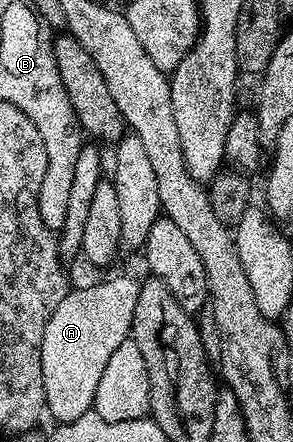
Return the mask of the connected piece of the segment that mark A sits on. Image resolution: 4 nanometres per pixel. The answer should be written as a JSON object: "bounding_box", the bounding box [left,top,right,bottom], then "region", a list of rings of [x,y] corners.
{"bounding_box":[41,277,141,423],"region":[[[109,277],[106,281],[101,281],[98,285],[85,285],[82,289],[77,287],[70,288],[65,294],[63,303],[59,303],[59,307],[55,307],[55,311],[51,315],[51,319],[47,319],[47,327],[43,331],[43,343],[41,344],[41,366],[43,367],[43,395],[45,396],[45,407],[48,416],[54,417],[54,422],[64,423],[66,421],[74,421],[79,419],[79,415],[90,412],[95,399],[95,391],[99,391],[99,379],[103,376],[103,370],[106,369],[111,355],[115,351],[115,347],[119,347],[119,343],[130,340],[131,330],[133,328],[133,316],[135,315],[135,303],[139,299],[139,291],[141,290],[138,278],[133,277]]]}

